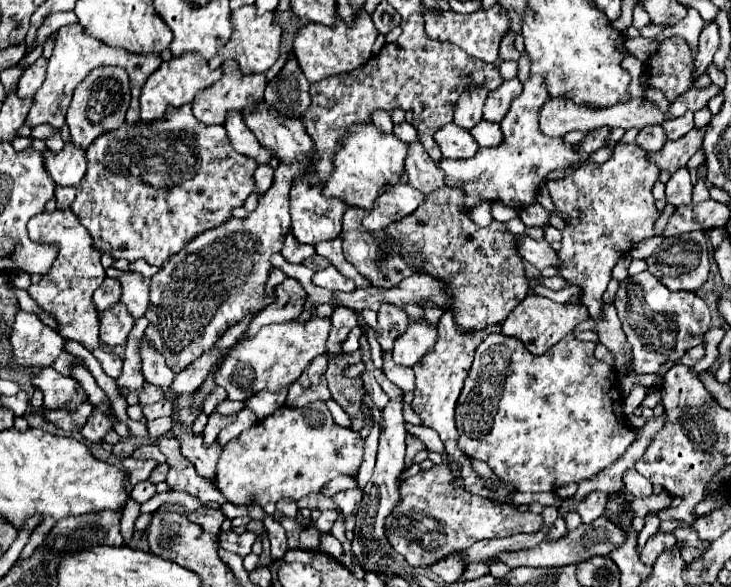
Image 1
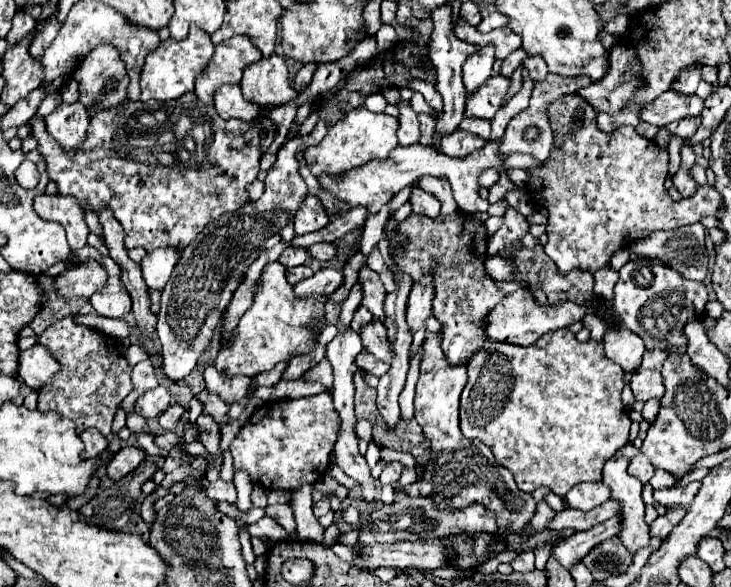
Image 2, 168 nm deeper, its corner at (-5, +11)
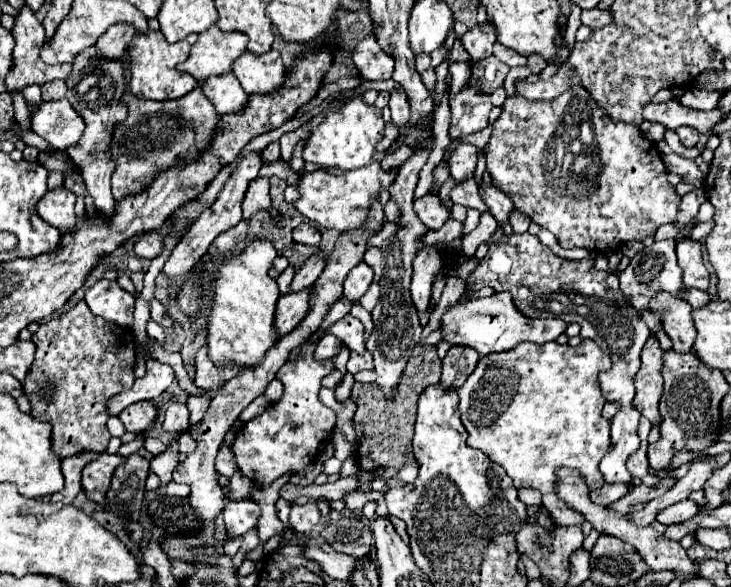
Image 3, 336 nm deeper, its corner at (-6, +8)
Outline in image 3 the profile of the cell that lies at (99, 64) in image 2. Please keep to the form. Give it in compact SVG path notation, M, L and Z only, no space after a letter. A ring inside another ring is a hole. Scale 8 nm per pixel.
M118 23L118 25L112 25L98 41L96 41L96 49L100 51L100 55L108 57L108 59L120 59L132 37L136 35L136 31L132 31L132 27L128 27L126 23Z

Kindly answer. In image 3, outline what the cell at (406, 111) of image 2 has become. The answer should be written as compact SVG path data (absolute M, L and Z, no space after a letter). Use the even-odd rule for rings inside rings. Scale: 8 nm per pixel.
M392 91L388 107L392 111L392 123L398 129L408 127L408 121L410 121L410 103L408 103L408 97L404 95L404 91Z

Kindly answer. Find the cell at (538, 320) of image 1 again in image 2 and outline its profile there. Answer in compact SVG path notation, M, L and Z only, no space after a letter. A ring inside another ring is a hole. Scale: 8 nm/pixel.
M527 288L507 294L485 318L485 334L489 340L501 340L517 346L531 346L537 338L547 332L567 328L573 322L579 322L585 316L585 306L573 302L559 302L555 306L541 306L533 300L533 294Z

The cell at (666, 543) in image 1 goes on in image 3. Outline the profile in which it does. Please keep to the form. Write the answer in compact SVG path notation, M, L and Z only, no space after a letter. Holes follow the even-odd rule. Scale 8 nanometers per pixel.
M684 499L684 501L680 501L680 503L676 503L676 505L670 505L670 507L666 507L664 511L660 511L656 519L658 519L662 525L672 525L672 523L688 521L688 519L694 517L696 513L698 513L698 505L696 505L694 501L690 501L690 499Z

